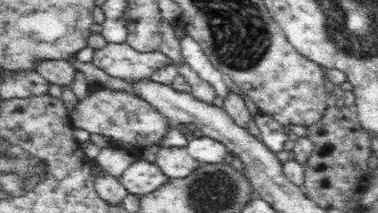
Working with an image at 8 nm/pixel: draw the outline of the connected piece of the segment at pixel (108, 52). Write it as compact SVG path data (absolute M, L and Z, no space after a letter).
M109 43L102 49L94 50L91 63L108 75L127 82L151 78L158 69L174 65L160 50L142 52L127 43Z

